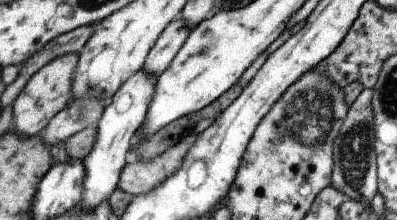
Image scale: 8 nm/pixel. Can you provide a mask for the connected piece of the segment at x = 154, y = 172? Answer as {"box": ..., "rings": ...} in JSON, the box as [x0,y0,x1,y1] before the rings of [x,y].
{"box":[117,133,196,196],"rings":[[[195,133],[188,134],[150,161],[129,158],[123,167],[121,177],[118,179],[117,187],[132,196],[147,194],[152,191],[169,175],[179,170],[183,157],[192,147],[196,138]]]}

